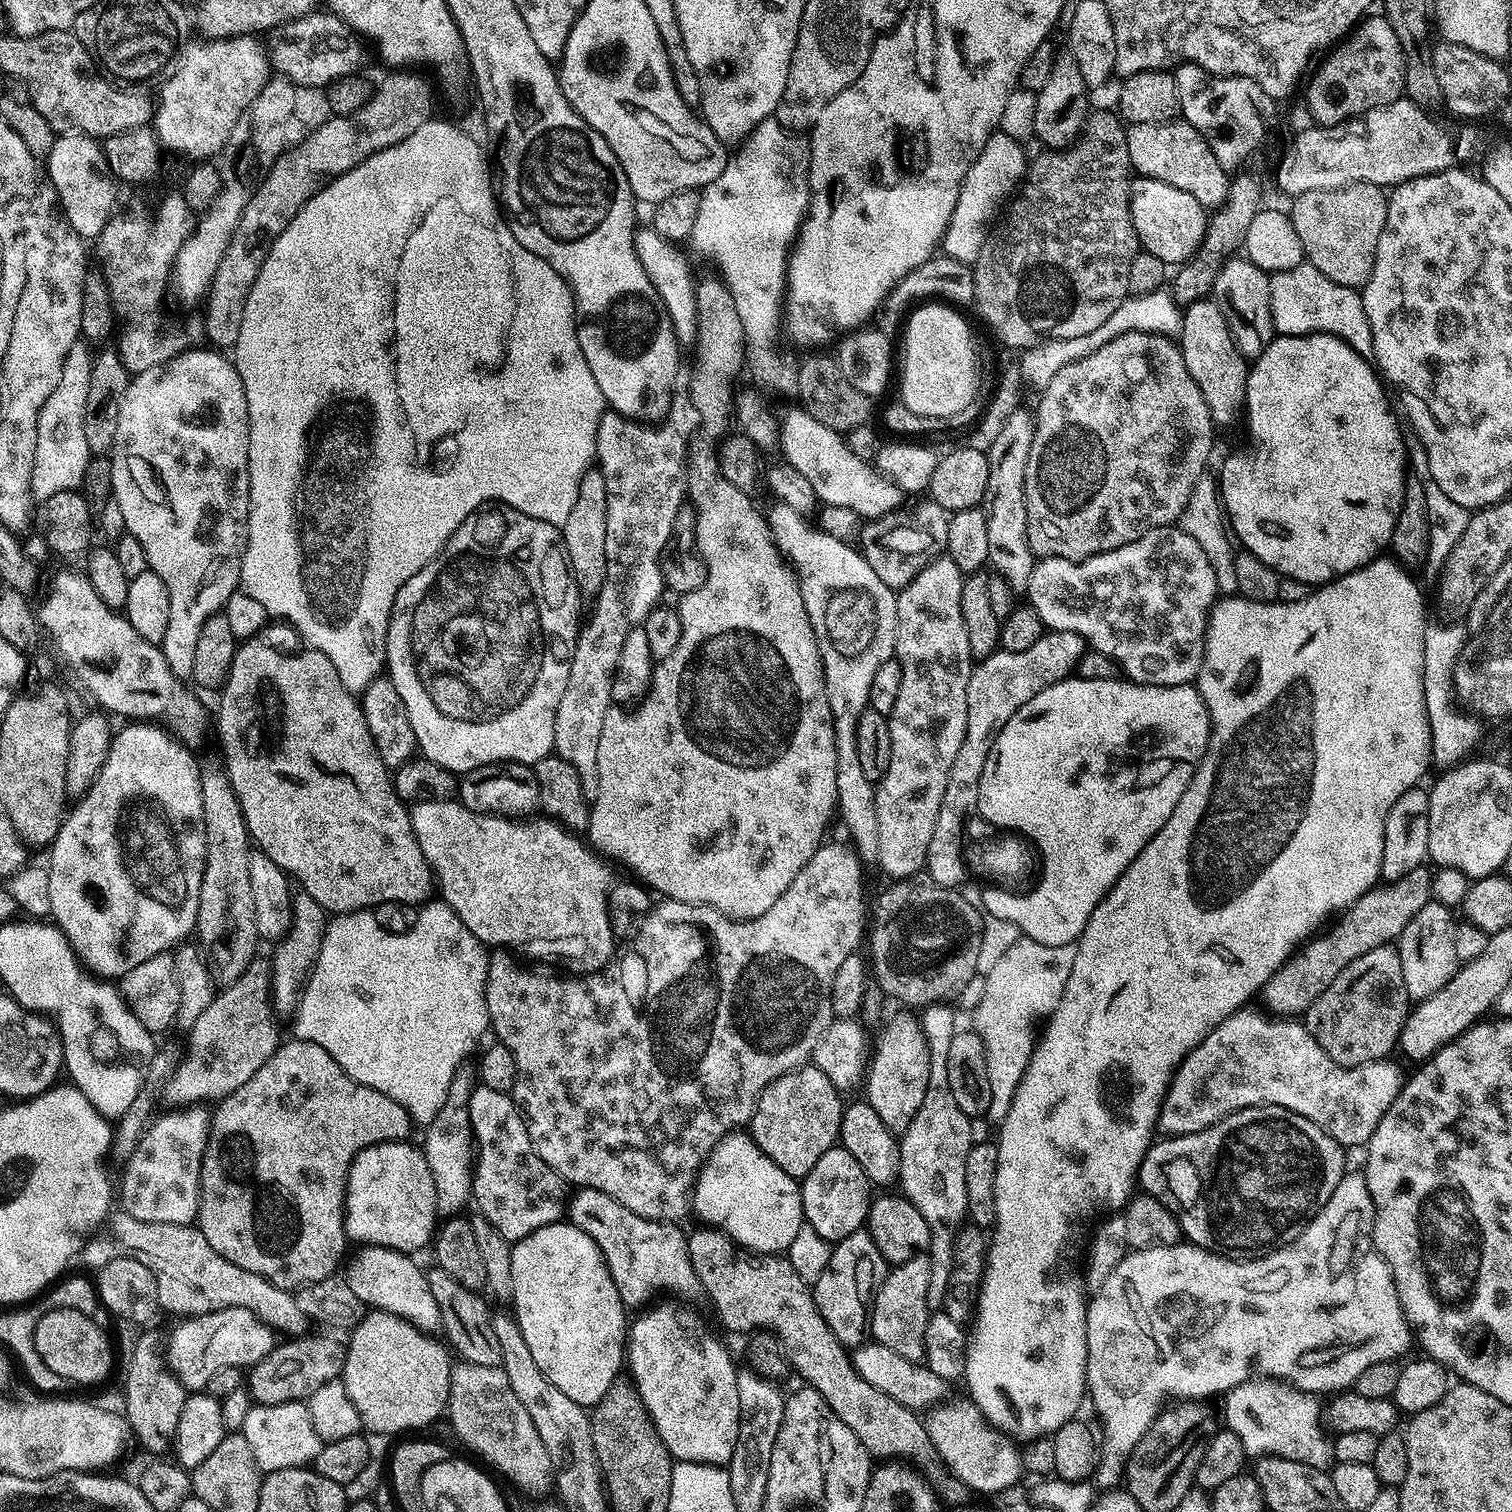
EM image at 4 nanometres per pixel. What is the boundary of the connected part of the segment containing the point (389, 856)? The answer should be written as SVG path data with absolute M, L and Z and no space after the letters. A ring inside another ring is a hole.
M253 638L237 647L234 662L230 662L228 676L224 679L224 687L218 692L220 709L216 712L216 736L220 739L222 763L234 786L234 794L238 794L238 802L242 806L242 814L246 818L248 834L253 845L297 885L303 887L306 894L324 908L325 913L362 912L373 910L382 903L423 905L434 892L432 868L418 846L409 809L404 801L398 798L396 787L392 785L390 770L382 762L378 746L374 746L374 738L370 738L370 726L366 726L359 699L353 692L346 690L346 686L342 686L342 678L338 678L338 670L334 662L326 658L326 654L315 650L303 650L304 652L298 653L297 656L287 656L286 653L279 652L262 641L263 639ZM320 728L328 728L328 760L344 760L344 764L352 760L352 768L340 768L340 788L344 788L344 792L336 792L336 784L332 784L332 788L324 788L324 784L320 784L320 760L324 760L324 756L320 756Z

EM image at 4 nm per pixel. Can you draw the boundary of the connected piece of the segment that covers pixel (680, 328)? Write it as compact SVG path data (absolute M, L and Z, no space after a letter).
M651 226L637 227L634 241L636 258L668 317L673 335L681 345L691 345L696 339L696 285L687 258L676 249L679 247L673 241L662 238Z

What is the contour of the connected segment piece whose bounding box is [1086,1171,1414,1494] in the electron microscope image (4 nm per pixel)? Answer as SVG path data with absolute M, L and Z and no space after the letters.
M1349 1171L1334 1186L1334 1194L1318 1210L1318 1214L1298 1234L1294 1241L1277 1247L1268 1256L1258 1256L1254 1260L1243 1258L1229 1258L1221 1256L1219 1252L1207 1252L1191 1242L1181 1242L1170 1246L1157 1248L1137 1248L1129 1251L1109 1274L1103 1284L1099 1285L1096 1297L1087 1301L1088 1317L1086 1318L1086 1346L1088 1347L1088 1370L1086 1373L1086 1392L1090 1397L1090 1404L1096 1407L1100 1420L1104 1423L1102 1432L1102 1457L1094 1473L1094 1484L1101 1493L1119 1489L1124 1479L1125 1464L1128 1456L1138 1445L1139 1440L1147 1432L1147 1428L1154 1422L1162 1411L1163 1400L1167 1396L1174 1398L1208 1398L1227 1394L1232 1388L1237 1388L1243 1380L1253 1374L1260 1378L1283 1380L1285 1384L1299 1388L1302 1392L1321 1394L1339 1394L1351 1389L1356 1383L1358 1374L1366 1370L1366 1366L1378 1366L1387 1360L1399 1361L1400 1356L1409 1355L1408 1347L1414 1344L1414 1332L1400 1305L1400 1299L1394 1286L1394 1278L1390 1266L1376 1251L1376 1244L1372 1241L1372 1223L1376 1217L1374 1202L1370 1198L1368 1183L1364 1181L1359 1171Z

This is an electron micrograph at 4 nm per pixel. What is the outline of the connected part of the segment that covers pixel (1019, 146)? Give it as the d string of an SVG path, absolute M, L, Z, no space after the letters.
M999 130L993 132L992 137L985 142L982 146L982 154L974 158L958 190L958 206L954 206L954 214L950 214L950 222L944 231L943 255L957 260L960 264L975 265L982 246L990 235L990 229L994 224L992 219L995 218L996 211L1000 207L1000 211L1005 207L1006 201L1021 187L1029 171L1030 156L1024 153L1024 148L1025 145L1021 141L1010 138Z

